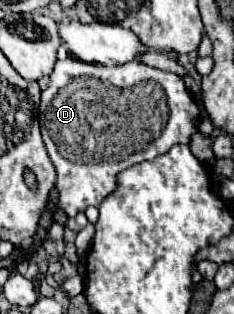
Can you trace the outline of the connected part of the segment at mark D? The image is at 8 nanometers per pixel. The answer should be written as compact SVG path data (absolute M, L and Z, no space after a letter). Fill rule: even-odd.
M79 58L57 60L51 74L49 88L41 94L39 122L43 142L47 146L49 158L57 170L57 190L59 190L59 208L73 218L77 212L83 212L87 206L99 206L117 186L115 176L143 160L151 160L159 154L165 154L175 144L189 144L189 136L197 130L199 108L187 92L183 80L177 74L151 68L143 62L133 62L131 66L107 68L101 64L81 62ZM107 78L141 78L131 88L117 88Z

